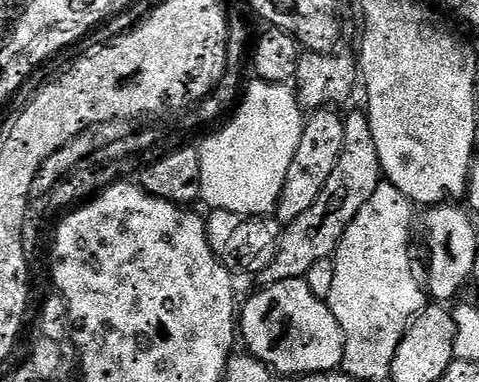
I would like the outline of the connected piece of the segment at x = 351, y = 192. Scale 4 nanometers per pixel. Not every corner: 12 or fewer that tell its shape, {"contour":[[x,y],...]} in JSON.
{"contour":[[368,115],[344,117],[323,194],[282,231],[262,285],[308,277],[383,183]]}

